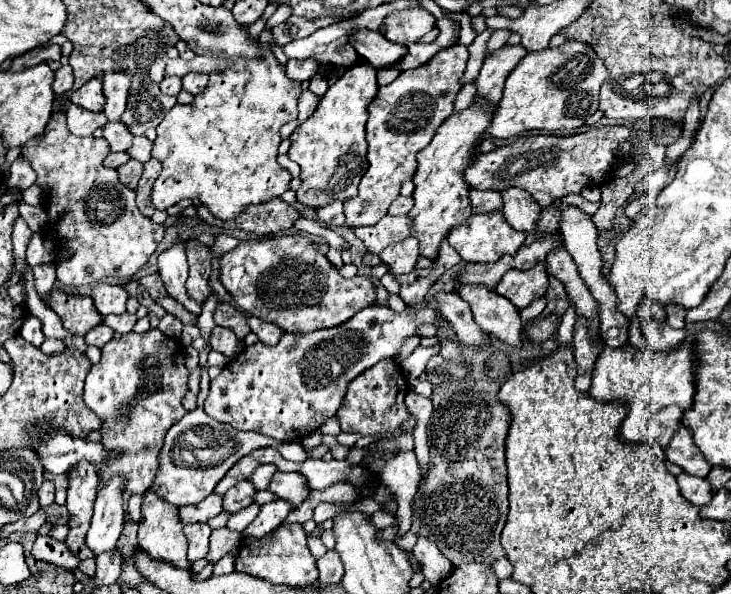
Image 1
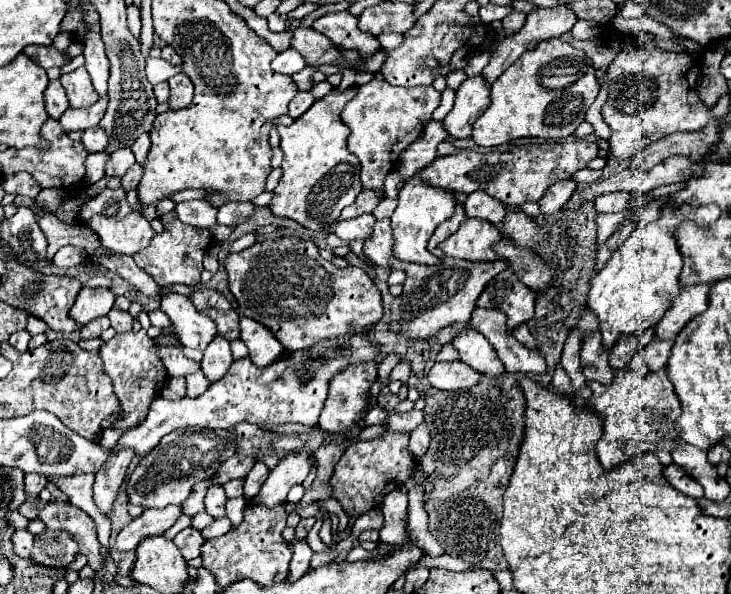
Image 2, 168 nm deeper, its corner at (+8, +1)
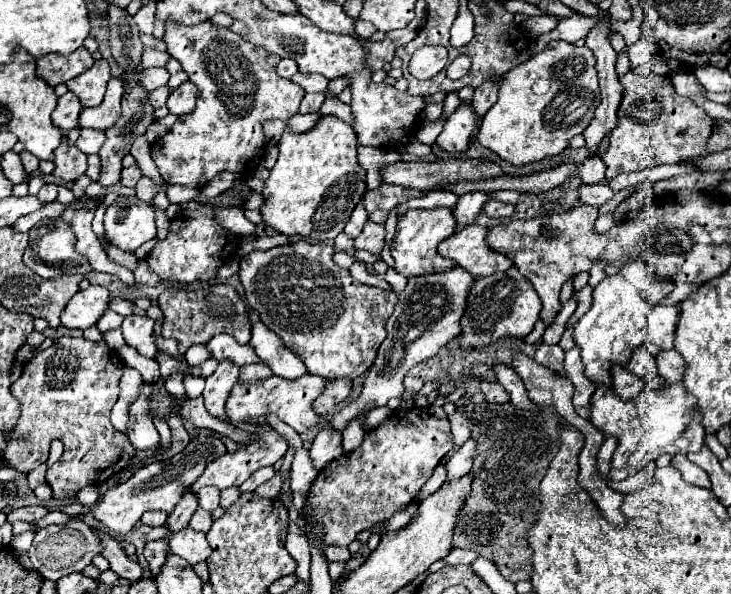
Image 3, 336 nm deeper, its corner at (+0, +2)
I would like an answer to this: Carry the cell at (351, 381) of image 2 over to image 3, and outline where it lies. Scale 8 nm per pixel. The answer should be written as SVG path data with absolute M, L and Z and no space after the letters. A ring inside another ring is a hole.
M336 379L336 381L328 381L328 385L324 387L324 393L312 403L312 409L316 415L328 415L338 403L342 403L344 399L348 399L352 387L352 383L348 379Z

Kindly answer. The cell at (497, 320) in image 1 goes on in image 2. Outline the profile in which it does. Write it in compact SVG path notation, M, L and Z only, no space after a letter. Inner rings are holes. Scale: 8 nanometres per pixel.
M474 308L470 324L494 346L498 358L502 360L508 372L546 372L544 358L536 350L530 350L520 344L508 332L504 312Z

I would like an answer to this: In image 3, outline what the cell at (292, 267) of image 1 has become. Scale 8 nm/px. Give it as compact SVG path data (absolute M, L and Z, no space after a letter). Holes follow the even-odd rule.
M306 241L268 251L252 251L240 261L240 281L246 289L246 301L260 313L260 321L304 361L312 375L324 379L356 379L370 369L380 343L386 339L384 325L392 315L398 297L392 291L358 283L348 269L342 269L334 263L332 255L334 247L324 243L310 245Z

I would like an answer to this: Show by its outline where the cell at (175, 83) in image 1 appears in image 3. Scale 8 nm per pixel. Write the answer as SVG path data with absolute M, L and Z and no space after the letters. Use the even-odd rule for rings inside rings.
M160 87L160 89L148 93L148 101L150 101L152 107L164 107L168 95L170 95L170 89L168 87Z

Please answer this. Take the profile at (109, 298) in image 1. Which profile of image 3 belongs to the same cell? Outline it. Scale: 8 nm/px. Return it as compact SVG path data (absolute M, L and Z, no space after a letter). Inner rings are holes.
M90 285L84 291L78 291L66 305L60 323L70 329L88 329L92 327L108 309L110 293L100 285Z

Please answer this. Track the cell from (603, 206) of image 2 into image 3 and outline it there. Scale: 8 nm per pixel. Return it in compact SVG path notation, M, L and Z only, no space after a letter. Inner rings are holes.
M598 183L598 185L580 185L578 197L580 197L580 203L584 203L584 205L600 207L600 205L604 205L610 197L614 197L614 191L612 191L606 183Z

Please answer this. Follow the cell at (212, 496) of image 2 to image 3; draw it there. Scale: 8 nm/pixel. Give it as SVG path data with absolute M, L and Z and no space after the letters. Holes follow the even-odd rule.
M202 487L198 493L198 505L206 511L212 511L220 505L220 489L212 489L212 487Z

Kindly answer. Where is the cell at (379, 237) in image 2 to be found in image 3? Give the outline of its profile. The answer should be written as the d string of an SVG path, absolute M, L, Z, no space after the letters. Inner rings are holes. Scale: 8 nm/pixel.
M366 221L364 225L364 231L354 239L354 247L356 249L368 249L370 253L380 253L382 247L384 247L384 225L378 225L378 223L372 223L372 221Z

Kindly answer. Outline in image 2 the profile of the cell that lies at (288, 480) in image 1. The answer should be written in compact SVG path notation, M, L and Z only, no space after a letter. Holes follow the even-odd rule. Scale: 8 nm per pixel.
M256 462L256 464L254 464L254 468L248 472L246 484L244 484L244 496L246 496L248 500L252 500L252 498L260 492L260 488L262 488L262 484L266 482L268 474L270 474L270 470L268 470L268 466L266 466L264 462Z

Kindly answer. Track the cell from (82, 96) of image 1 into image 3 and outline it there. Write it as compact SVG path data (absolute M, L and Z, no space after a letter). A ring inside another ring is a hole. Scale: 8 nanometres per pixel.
M100 59L82 75L70 79L66 85L68 91L72 91L80 99L82 107L96 107L104 99L108 81L110 81L110 65L106 59Z

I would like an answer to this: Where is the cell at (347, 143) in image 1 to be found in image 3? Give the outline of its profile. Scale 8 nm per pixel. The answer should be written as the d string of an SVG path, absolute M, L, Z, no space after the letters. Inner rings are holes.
M324 115L318 121L318 125L304 135L294 135L290 127L286 127L278 143L280 149L278 161L270 169L270 177L266 179L262 189L264 197L264 205L260 209L262 221L282 235L300 235L310 243L326 243L332 241L338 233L342 233L352 209L360 203L362 195L366 193L366 183L364 183L366 171L358 165L356 145L358 141L354 129L332 115Z

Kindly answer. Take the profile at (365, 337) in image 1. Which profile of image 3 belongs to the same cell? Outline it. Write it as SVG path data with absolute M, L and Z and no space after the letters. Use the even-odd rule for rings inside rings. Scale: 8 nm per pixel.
M306 373L296 381L284 381L282 377L270 377L264 381L250 381L250 383L236 383L230 399L226 403L226 413L230 419L244 423L248 417L260 417L266 413L278 415L286 425L290 425L296 433L306 433L314 425L318 425L318 415L312 411L312 401L322 393L326 379L314 377Z

